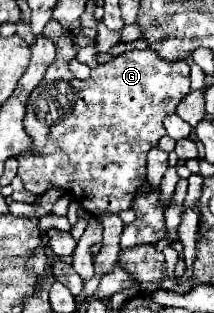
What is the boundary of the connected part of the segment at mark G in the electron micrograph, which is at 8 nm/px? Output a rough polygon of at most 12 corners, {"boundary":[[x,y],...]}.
{"boundary":[[74,35],[32,90],[18,176],[120,214],[190,66],[132,50],[76,80]]}

